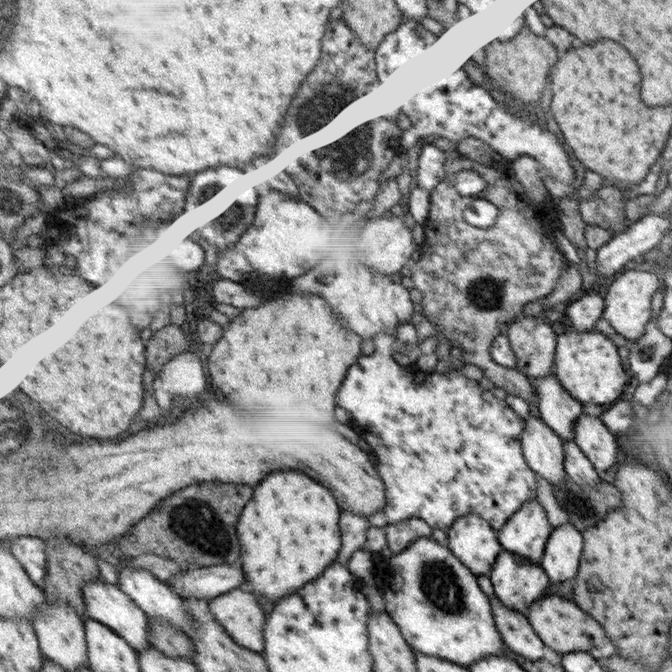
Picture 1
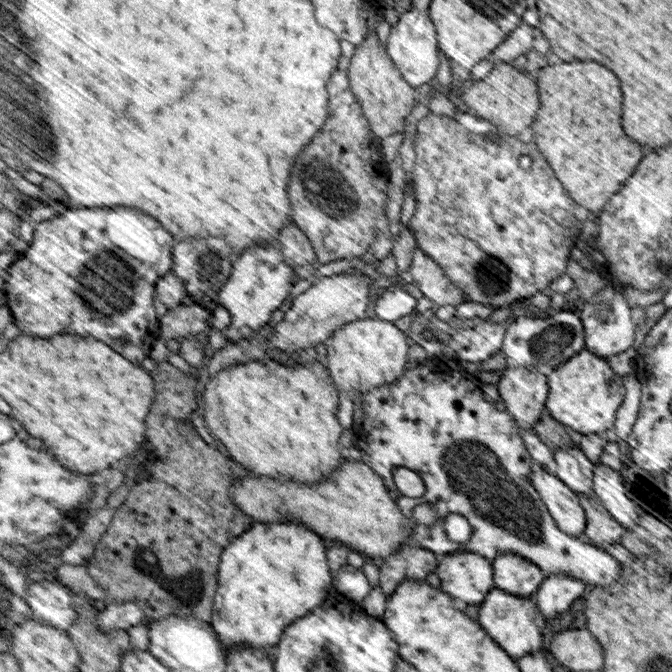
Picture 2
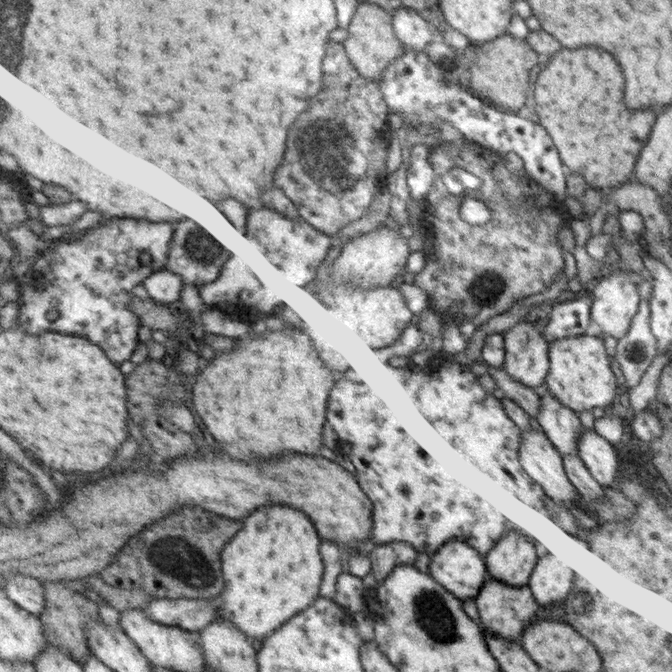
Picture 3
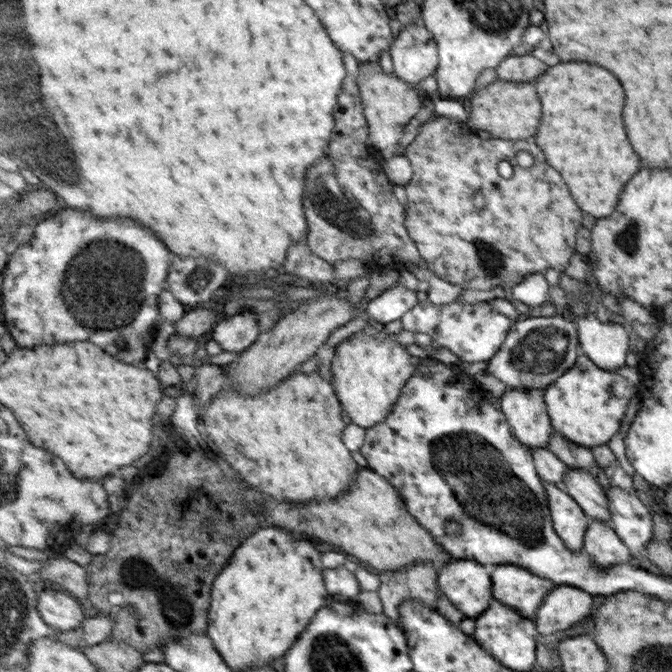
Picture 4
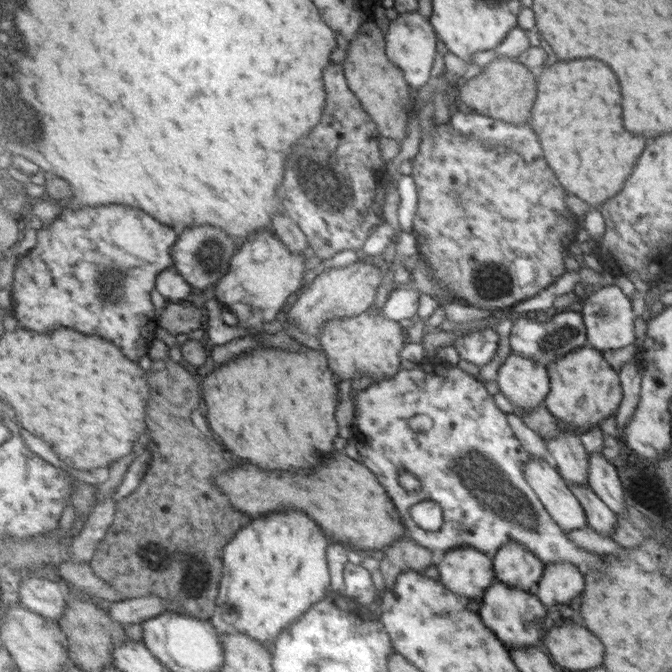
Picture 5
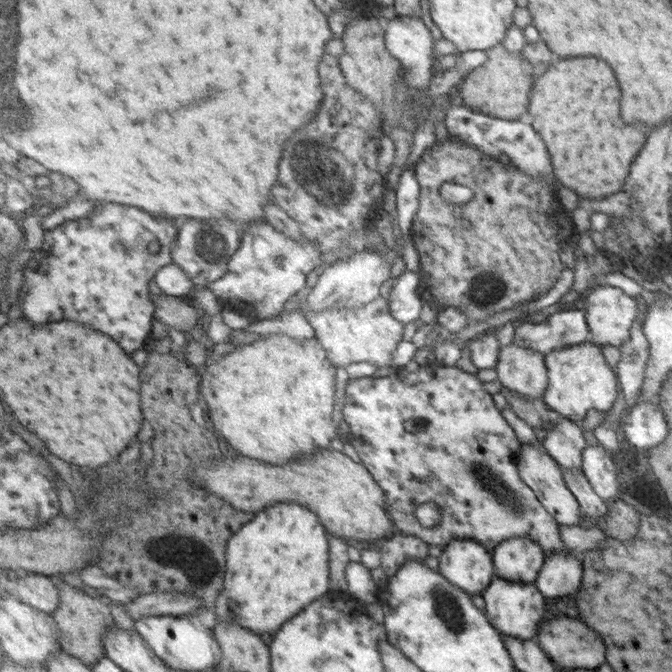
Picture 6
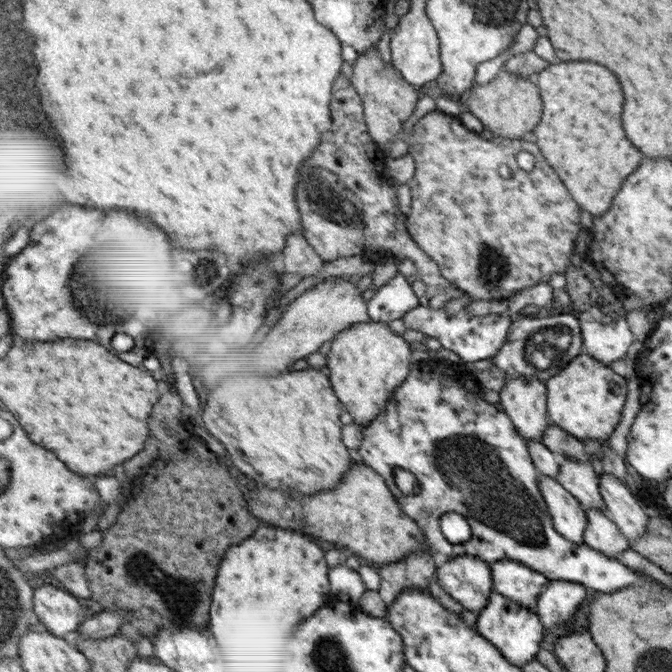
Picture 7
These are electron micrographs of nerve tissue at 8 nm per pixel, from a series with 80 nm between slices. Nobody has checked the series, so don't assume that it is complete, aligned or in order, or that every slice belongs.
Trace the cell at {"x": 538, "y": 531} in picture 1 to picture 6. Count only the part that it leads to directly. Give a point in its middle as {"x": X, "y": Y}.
{"x": 520, "y": 559}

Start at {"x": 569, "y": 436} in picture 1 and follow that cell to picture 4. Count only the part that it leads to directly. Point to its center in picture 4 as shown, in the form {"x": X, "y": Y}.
{"x": 585, "y": 488}

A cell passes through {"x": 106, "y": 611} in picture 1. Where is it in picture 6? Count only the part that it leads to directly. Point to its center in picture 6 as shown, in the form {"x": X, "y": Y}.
{"x": 130, "y": 651}

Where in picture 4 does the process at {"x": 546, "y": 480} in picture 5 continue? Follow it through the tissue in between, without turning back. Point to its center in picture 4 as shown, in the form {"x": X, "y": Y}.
{"x": 571, "y": 522}

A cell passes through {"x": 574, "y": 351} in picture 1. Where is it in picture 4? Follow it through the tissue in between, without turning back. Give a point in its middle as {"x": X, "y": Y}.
{"x": 586, "y": 404}

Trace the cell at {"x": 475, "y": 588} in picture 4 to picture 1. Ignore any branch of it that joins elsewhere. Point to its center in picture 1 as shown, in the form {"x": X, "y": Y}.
{"x": 475, "y": 541}

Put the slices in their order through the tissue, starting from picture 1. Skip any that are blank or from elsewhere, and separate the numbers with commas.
1, 3, 6, 5, 2, 7, 4

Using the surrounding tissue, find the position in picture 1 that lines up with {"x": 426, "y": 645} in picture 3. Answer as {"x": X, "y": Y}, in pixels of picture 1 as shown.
{"x": 437, "y": 622}

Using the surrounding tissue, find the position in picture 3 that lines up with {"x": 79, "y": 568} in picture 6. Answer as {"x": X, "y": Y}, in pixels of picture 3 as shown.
{"x": 73, "y": 576}

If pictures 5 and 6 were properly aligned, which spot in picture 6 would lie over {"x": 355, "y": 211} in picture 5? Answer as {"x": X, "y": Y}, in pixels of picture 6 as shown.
{"x": 355, "y": 211}

